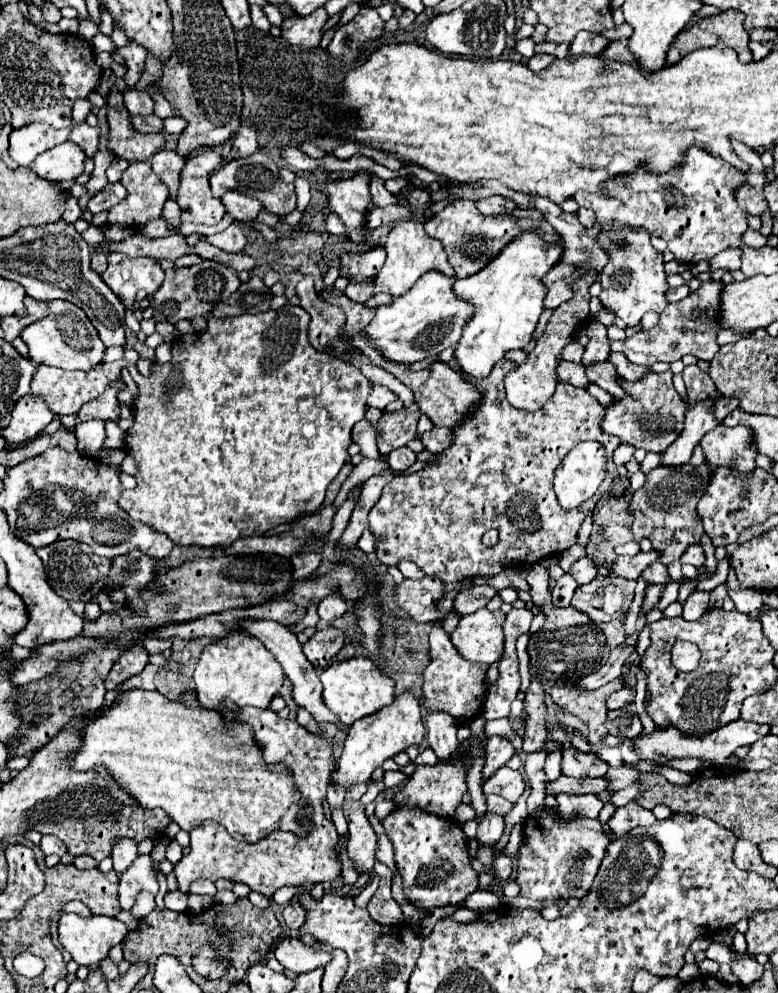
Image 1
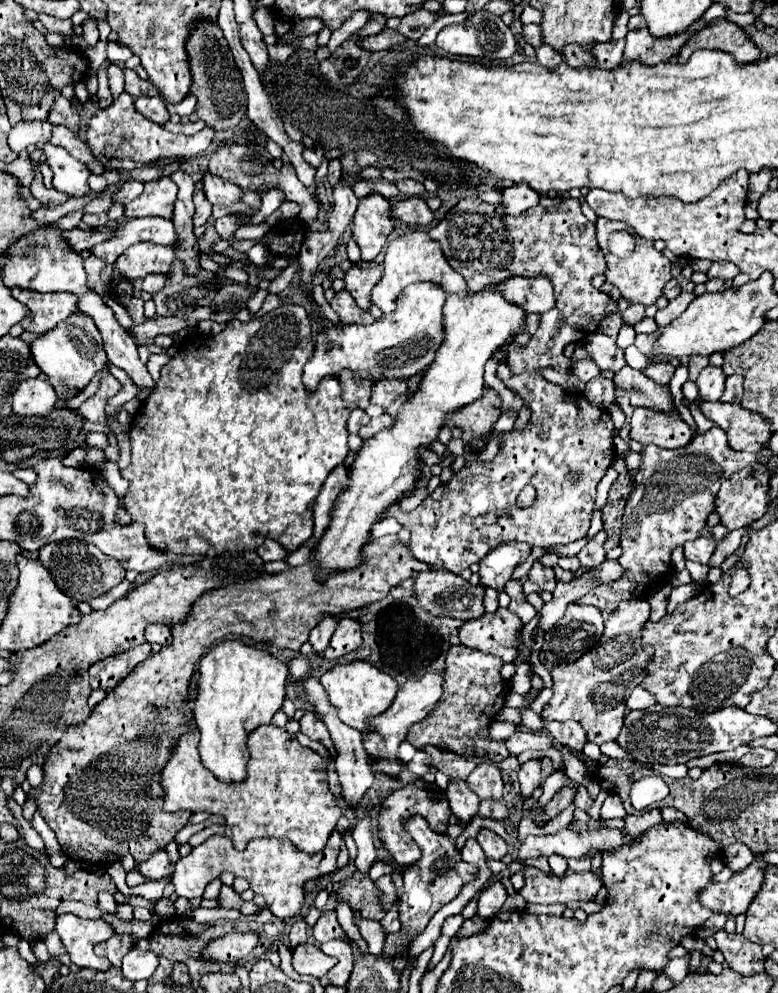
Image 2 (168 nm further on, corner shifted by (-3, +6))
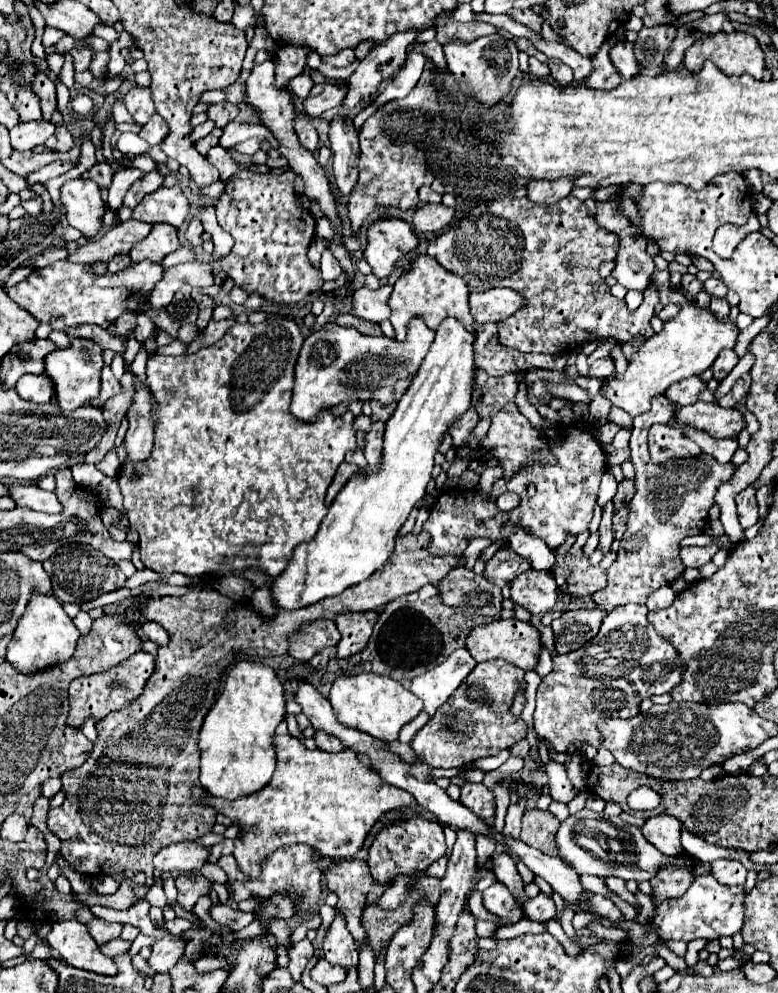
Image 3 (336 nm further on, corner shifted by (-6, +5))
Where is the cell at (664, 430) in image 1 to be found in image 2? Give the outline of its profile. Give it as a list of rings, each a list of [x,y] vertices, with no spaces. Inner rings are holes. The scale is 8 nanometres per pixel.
[[[635,408],[631,418],[631,438],[641,444],[657,444],[661,448],[681,448],[691,442],[691,430],[681,420],[679,410],[673,408],[671,412],[657,412],[651,408]]]

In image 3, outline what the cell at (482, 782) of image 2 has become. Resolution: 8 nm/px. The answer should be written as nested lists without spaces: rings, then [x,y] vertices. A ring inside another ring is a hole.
[[[464,783],[460,787],[460,803],[474,811],[482,821],[492,819],[496,813],[494,793],[484,783]]]

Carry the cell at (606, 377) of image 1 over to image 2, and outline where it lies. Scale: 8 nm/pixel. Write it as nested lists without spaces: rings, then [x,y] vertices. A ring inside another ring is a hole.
[[[623,366],[613,376],[613,382],[619,390],[629,392],[631,405],[635,408],[653,408],[653,410],[665,410],[665,412],[669,412],[669,408],[671,408],[669,388],[655,384],[653,380],[649,380],[639,370],[633,370],[631,366]]]

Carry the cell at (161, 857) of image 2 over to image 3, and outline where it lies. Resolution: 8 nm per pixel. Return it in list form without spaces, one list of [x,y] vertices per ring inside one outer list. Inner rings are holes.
[[[176,843],[170,847],[164,847],[154,857],[154,867],[160,871],[192,871],[200,869],[210,857],[210,847],[200,843]]]

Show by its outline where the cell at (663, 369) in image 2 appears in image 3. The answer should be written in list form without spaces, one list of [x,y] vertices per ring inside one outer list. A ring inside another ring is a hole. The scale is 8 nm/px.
[[[696,377],[672,383],[666,389],[666,397],[672,399],[676,405],[692,405],[698,401],[698,383],[694,381]]]

